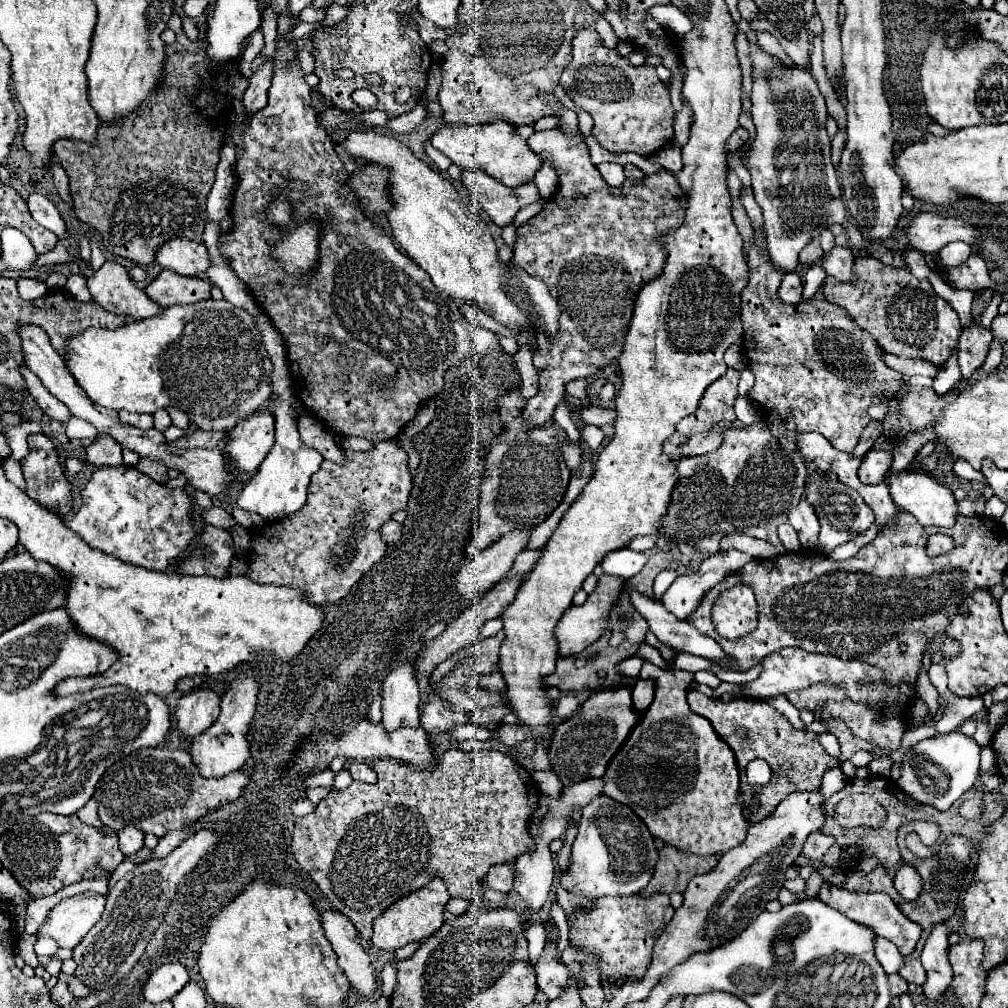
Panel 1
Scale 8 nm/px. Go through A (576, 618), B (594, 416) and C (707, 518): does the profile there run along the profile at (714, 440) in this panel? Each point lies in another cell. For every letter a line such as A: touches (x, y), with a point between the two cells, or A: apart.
A: apart
B: apart
C: touches (707, 452)

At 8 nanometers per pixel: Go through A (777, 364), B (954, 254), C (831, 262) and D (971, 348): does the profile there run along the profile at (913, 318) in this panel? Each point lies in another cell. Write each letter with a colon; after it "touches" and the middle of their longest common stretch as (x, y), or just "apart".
A: touches (854, 321)
B: apart
C: touches (852, 271)
D: touches (959, 337)

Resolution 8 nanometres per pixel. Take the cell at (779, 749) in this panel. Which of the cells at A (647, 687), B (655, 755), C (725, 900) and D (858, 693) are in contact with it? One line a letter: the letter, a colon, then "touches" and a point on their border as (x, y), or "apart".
A: apart
B: touches (721, 740)
C: touches (783, 800)
D: touches (753, 697)

